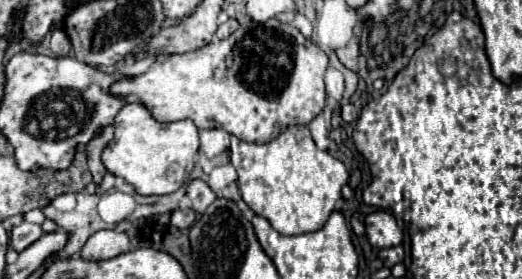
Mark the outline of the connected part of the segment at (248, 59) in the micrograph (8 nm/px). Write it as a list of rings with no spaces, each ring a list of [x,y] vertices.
[[[270,19],[266,23],[242,25],[228,39],[210,43],[202,49],[182,55],[168,55],[164,61],[152,63],[146,73],[114,83],[110,93],[122,95],[124,99],[138,99],[160,123],[190,117],[198,129],[224,127],[228,133],[236,135],[242,141],[268,143],[290,125],[308,125],[324,109],[326,69],[328,55],[318,45],[306,39],[292,25],[280,23],[278,19]]]

